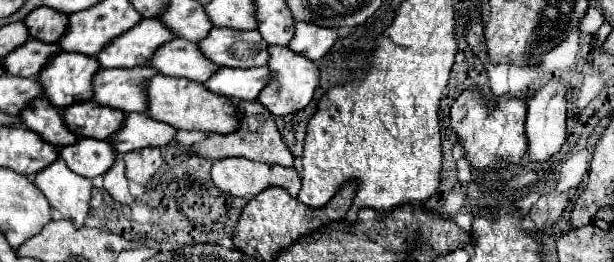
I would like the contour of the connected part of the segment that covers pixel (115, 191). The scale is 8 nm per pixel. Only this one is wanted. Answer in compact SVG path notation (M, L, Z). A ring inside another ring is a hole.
M122 154L116 156L112 170L108 170L104 174L104 188L112 194L114 200L122 202L122 204L132 204L134 198L128 192L128 178L126 178L126 166L122 160Z

